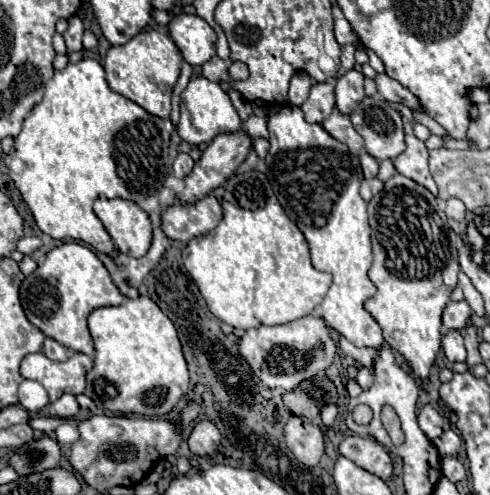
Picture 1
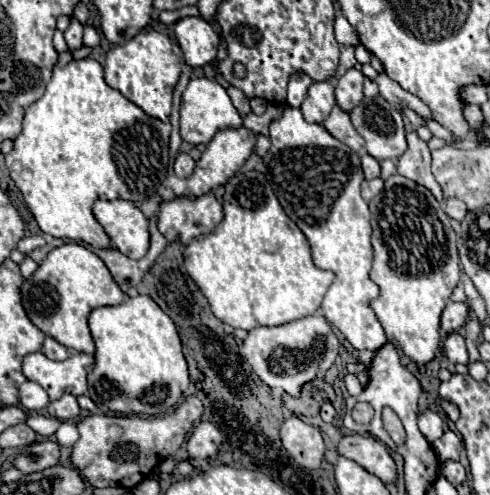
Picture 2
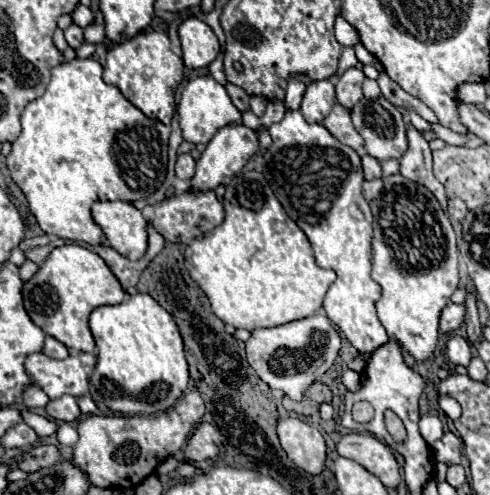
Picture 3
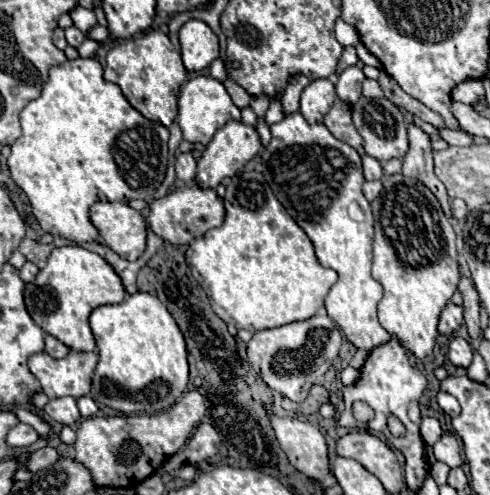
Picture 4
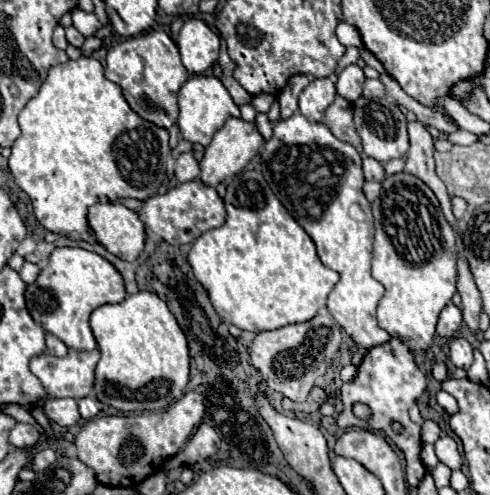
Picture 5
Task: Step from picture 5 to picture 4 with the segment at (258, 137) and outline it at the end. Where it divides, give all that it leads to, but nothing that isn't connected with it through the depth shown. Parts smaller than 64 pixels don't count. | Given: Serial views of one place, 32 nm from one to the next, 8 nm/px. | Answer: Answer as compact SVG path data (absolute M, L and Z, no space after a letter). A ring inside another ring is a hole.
M230 120L228 124L224 124L224 128L220 128L214 134L212 142L206 146L206 150L198 162L196 182L202 188L216 188L224 178L238 174L260 152L260 148L262 148L262 142L260 142L260 136L254 126L248 126L238 120Z

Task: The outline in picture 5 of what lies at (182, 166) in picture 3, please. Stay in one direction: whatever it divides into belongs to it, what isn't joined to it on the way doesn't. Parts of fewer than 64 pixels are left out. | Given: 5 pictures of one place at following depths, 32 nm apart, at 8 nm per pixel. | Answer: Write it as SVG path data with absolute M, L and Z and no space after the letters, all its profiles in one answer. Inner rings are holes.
M184 152L176 160L176 180L178 182L190 182L200 176L200 164L194 158L192 152Z

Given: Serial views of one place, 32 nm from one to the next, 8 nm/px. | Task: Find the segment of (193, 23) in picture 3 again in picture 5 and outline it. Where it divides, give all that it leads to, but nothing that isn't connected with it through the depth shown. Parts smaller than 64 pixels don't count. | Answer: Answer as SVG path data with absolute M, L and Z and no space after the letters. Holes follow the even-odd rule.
M198 18L184 22L176 44L180 48L182 64L190 74L202 74L218 62L220 38Z

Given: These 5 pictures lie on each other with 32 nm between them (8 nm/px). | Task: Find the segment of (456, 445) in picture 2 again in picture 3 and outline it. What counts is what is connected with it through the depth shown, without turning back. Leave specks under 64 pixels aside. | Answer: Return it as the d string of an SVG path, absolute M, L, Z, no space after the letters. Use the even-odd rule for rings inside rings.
M450 430L432 444L432 454L436 462L444 462L444 464L460 464L462 454L460 454L460 438L456 434L452 434Z

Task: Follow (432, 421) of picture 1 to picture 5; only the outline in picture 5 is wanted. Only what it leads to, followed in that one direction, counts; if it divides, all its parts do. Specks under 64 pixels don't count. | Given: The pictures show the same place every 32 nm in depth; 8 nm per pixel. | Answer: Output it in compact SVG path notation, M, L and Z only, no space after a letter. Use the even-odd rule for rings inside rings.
M426 420L424 422L424 432L422 432L422 440L424 442L436 442L440 438L440 428L438 428L438 424L436 422L430 422L430 420Z

